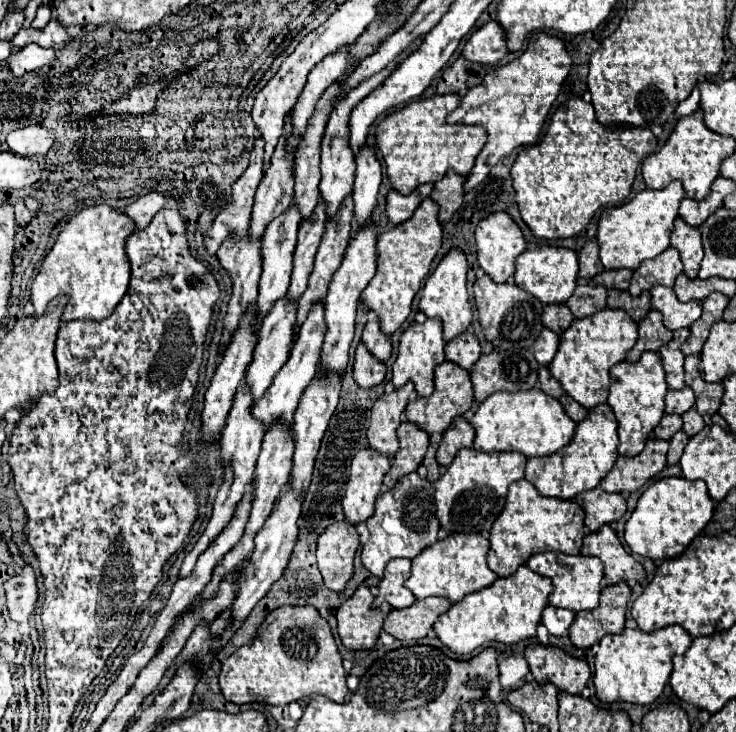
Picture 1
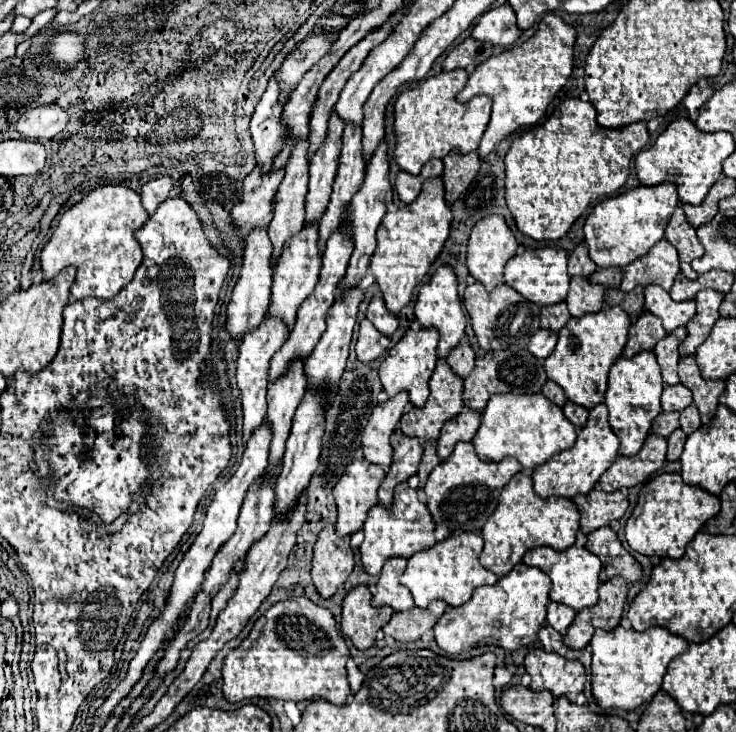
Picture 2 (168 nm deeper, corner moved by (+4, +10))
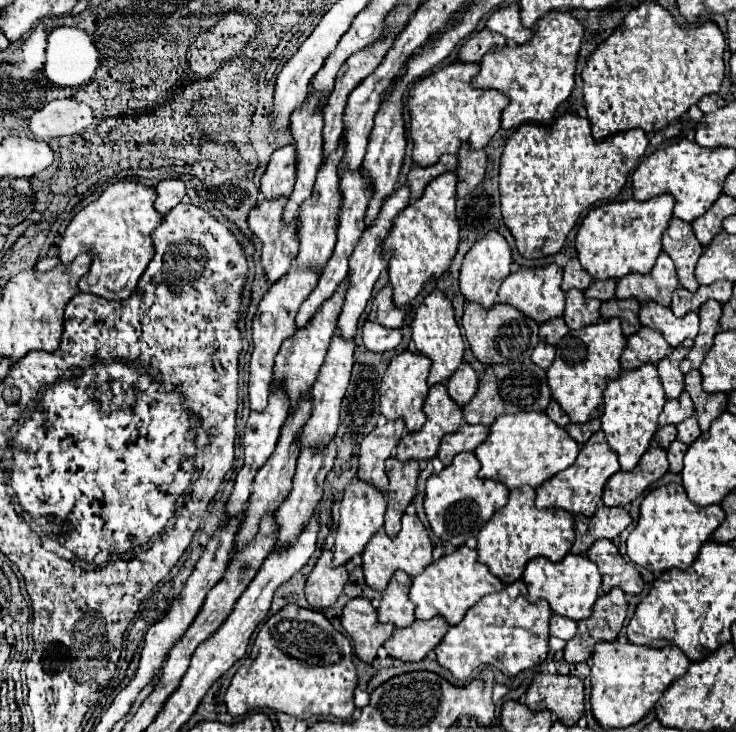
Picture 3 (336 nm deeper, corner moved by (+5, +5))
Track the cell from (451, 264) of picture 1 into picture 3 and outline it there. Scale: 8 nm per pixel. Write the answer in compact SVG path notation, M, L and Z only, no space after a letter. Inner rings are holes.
M432 291L416 309L416 323L412 319L412 339L416 343L416 349L432 359L428 385L436 385L442 381L448 381L448 377L458 369L464 357L464 341L460 335L460 327L454 319L454 309L450 299L442 291Z

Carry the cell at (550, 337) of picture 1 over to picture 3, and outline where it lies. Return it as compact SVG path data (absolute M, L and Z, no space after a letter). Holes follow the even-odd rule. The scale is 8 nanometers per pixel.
M540 341L540 343L536 345L536 349L532 351L532 361L534 361L538 367L548 369L548 367L552 365L552 361L554 361L554 347Z

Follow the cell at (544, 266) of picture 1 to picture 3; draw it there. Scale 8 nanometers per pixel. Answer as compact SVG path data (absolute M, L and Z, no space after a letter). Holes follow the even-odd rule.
M544 265L544 267L522 267L514 273L510 273L502 285L500 285L500 291L498 291L498 301L500 303L508 303L508 305L514 305L516 309L520 309L524 315L532 317L536 323L544 323L552 317L560 317L562 311L564 311L564 291L560 287L562 283L562 269L558 265Z

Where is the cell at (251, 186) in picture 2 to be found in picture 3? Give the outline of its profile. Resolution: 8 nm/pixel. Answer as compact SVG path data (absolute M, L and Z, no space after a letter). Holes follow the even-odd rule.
M286 145L272 153L270 163L260 179L260 199L280 199L288 197L294 187L296 177L296 159L294 147Z

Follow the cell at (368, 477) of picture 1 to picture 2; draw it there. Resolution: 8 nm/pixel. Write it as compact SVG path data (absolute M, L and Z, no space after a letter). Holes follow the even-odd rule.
M353 460L345 468L345 474L339 478L339 482L335 484L335 490L333 490L333 496L335 496L335 502L337 502L337 512L339 512L337 524L335 524L335 532L339 534L339 538L351 536L353 532L363 528L363 522L365 522L369 510L379 502L377 490L381 486L383 478L385 478L385 468L375 466L367 460Z

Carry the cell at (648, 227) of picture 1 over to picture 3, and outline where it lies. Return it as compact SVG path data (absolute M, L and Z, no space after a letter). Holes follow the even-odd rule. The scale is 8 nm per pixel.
M662 193L648 201L612 201L594 207L576 235L576 251L582 267L594 279L620 279L630 273L650 273L662 251L662 235L672 217L674 197Z

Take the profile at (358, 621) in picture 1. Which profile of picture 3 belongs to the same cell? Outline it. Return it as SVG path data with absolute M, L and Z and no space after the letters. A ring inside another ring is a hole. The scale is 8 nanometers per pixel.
M354 597L346 603L342 611L342 627L348 633L354 654L366 663L376 659L376 649L382 645L382 643L376 643L378 639L376 637L376 631L378 631L376 609L368 603L370 599L366 597Z

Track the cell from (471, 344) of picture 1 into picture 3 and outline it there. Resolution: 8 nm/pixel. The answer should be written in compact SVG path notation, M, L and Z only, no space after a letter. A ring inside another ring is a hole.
M462 363L462 367L458 367L458 371L454 371L454 375L450 377L450 383L446 383L450 397L462 407L466 405L478 387L478 377L476 371L470 367L470 363Z

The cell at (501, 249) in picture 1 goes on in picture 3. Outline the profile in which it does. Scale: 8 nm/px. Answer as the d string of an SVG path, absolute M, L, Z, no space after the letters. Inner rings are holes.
M490 231L486 233L482 239L478 239L470 251L466 253L464 261L462 261L462 269L460 269L460 291L468 301L480 303L482 307L492 307L496 303L498 297L498 287L502 283L502 279L510 273L512 267L512 253L510 253L510 245L508 241L498 233L498 231Z

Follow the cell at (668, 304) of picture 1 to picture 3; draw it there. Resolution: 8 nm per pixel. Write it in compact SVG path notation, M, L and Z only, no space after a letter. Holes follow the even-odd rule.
M654 301L642 303L640 323L658 329L672 347L680 345L684 339L694 339L698 335L698 313L676 317L670 307L662 307Z

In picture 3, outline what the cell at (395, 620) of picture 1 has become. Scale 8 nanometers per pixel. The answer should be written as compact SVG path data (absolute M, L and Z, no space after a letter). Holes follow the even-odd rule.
M440 615L428 621L416 619L406 629L394 629L392 637L384 643L384 647L390 657L402 661L418 661L442 641L448 627L450 625Z

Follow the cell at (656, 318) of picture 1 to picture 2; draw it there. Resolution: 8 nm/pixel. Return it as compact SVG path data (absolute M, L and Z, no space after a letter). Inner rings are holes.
M643 312L639 320L629 328L629 340L625 344L623 358L633 358L643 350L653 350L655 344L665 336L667 336L667 330L663 330L659 318Z

